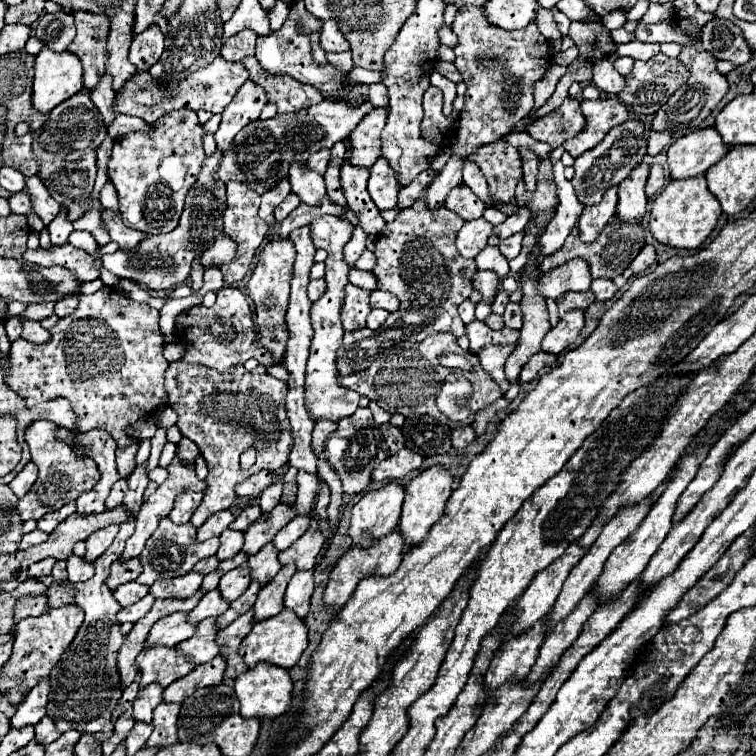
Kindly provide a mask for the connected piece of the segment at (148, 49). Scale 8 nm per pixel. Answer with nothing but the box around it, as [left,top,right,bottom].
[130,25,164,69]

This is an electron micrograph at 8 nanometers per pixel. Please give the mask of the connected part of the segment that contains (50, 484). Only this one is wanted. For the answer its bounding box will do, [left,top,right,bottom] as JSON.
[18,421,100,521]

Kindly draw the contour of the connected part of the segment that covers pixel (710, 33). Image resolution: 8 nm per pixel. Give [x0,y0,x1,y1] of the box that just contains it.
[702,19,752,65]

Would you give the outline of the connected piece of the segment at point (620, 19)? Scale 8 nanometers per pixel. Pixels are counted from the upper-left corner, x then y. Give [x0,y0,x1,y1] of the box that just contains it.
[604,11,626,31]

